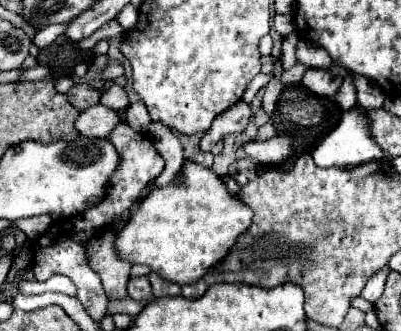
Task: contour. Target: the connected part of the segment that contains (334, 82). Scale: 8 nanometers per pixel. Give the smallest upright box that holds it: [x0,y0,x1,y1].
[301,69,343,97]

